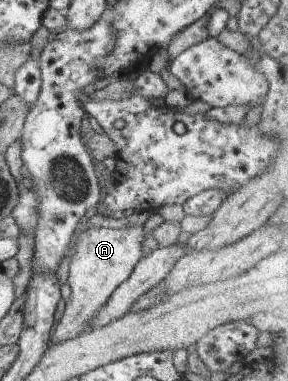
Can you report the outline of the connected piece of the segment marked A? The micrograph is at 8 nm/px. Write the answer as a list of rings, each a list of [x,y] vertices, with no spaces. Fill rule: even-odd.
[[[90,226],[78,236],[69,267],[69,300],[66,302],[63,317],[50,338],[50,346],[74,339],[91,330],[90,323],[94,316],[115,289],[129,278],[136,262],[145,255],[142,251],[144,236],[143,226],[121,229]]]

